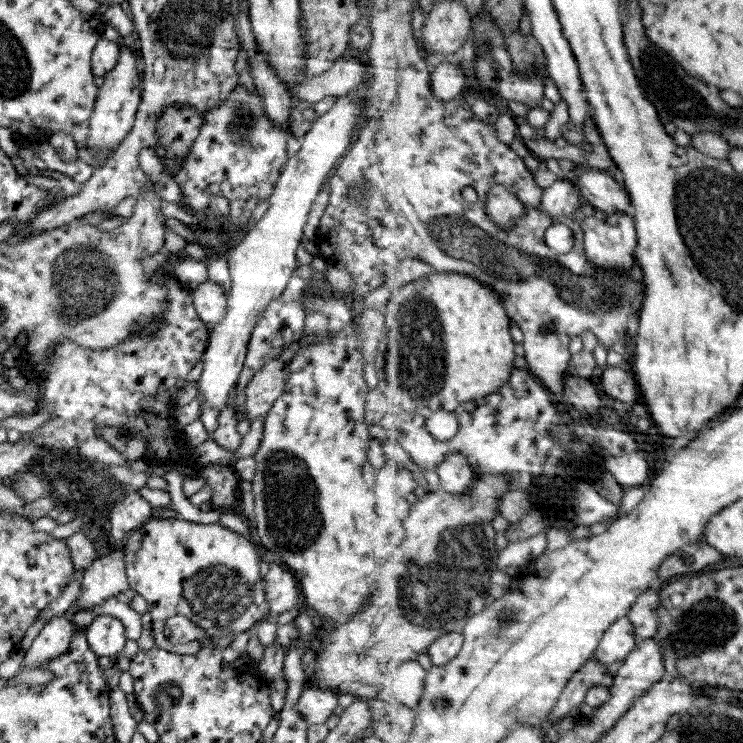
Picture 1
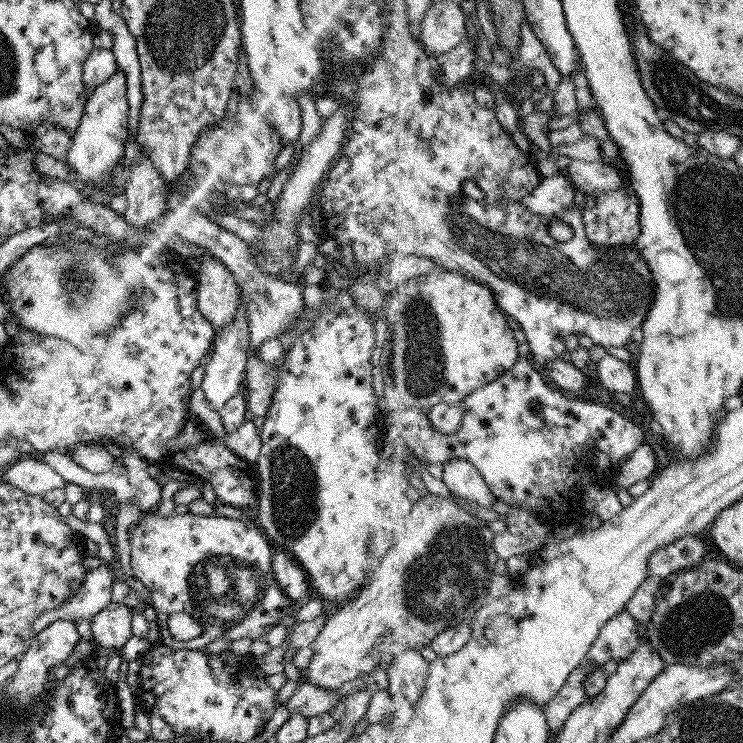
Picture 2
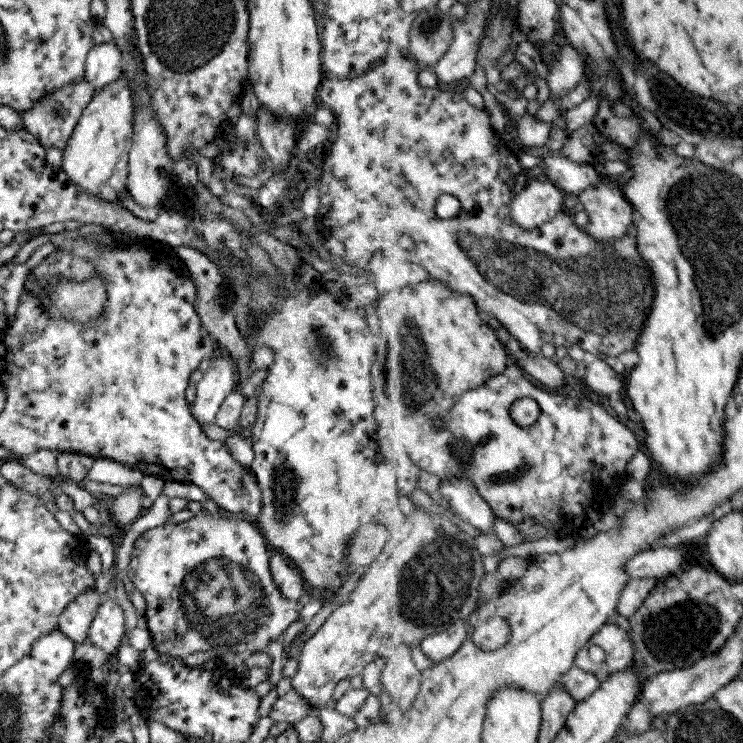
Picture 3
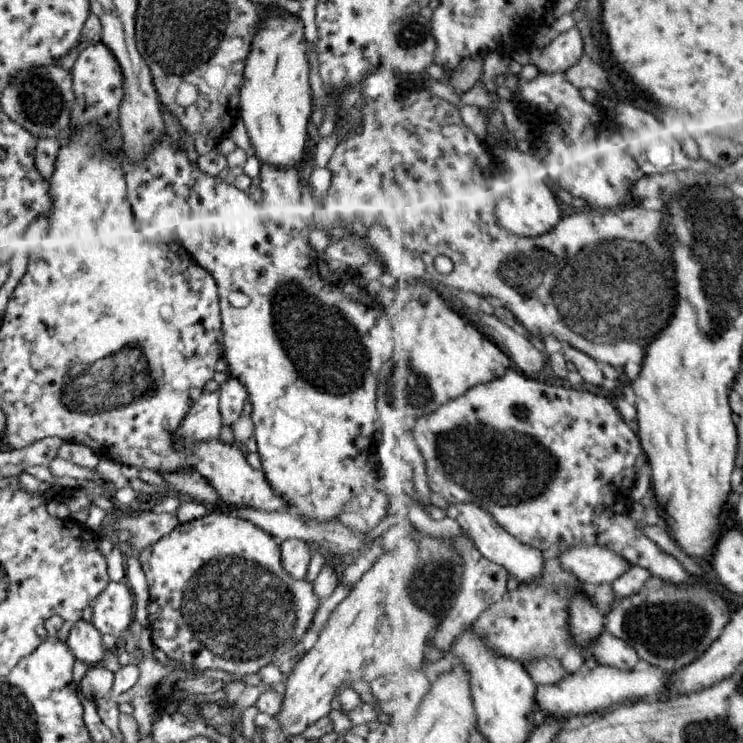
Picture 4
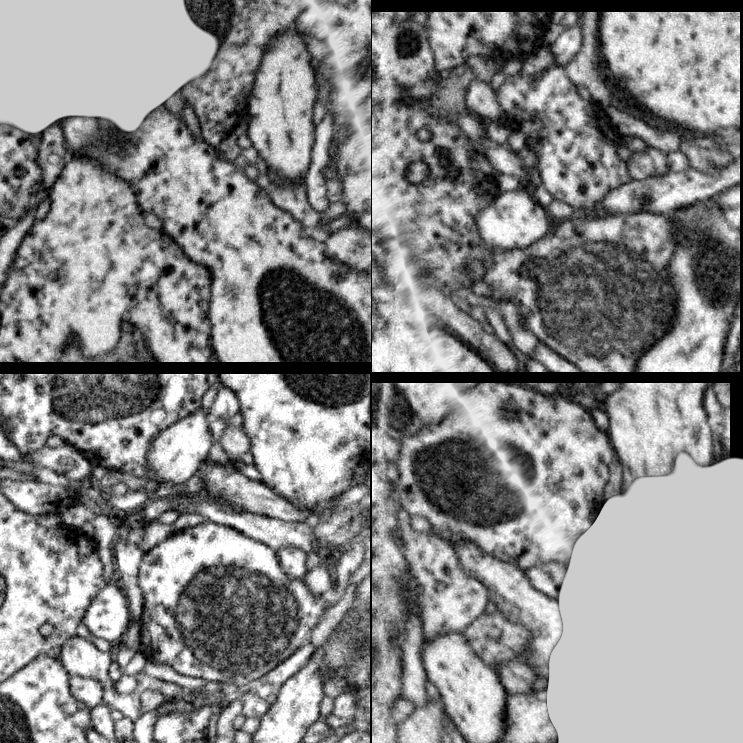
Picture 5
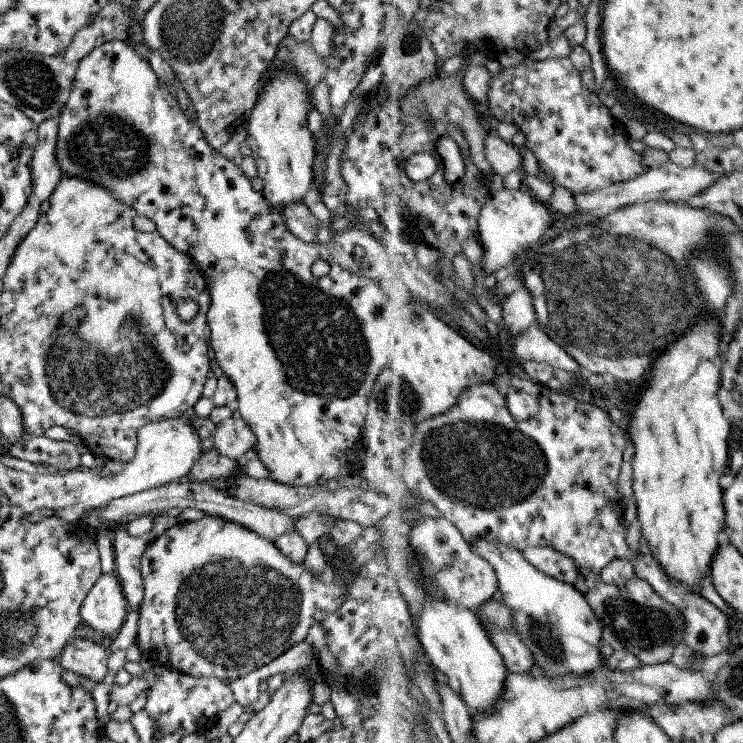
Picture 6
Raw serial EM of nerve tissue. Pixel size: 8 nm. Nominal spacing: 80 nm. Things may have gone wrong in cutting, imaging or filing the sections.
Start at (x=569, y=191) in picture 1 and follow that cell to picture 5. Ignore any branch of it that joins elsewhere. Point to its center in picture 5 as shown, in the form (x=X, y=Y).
(x=514, y=221)

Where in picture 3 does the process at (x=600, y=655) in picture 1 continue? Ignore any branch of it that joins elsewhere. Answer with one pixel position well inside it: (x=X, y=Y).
(x=619, y=649)

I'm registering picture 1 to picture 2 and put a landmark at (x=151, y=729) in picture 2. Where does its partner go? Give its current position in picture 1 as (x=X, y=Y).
(x=146, y=735)

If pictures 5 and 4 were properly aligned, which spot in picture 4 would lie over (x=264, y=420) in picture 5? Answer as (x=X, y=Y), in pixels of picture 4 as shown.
(x=269, y=412)

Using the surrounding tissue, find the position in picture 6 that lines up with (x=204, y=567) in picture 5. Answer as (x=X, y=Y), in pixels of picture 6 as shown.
(x=203, y=560)

